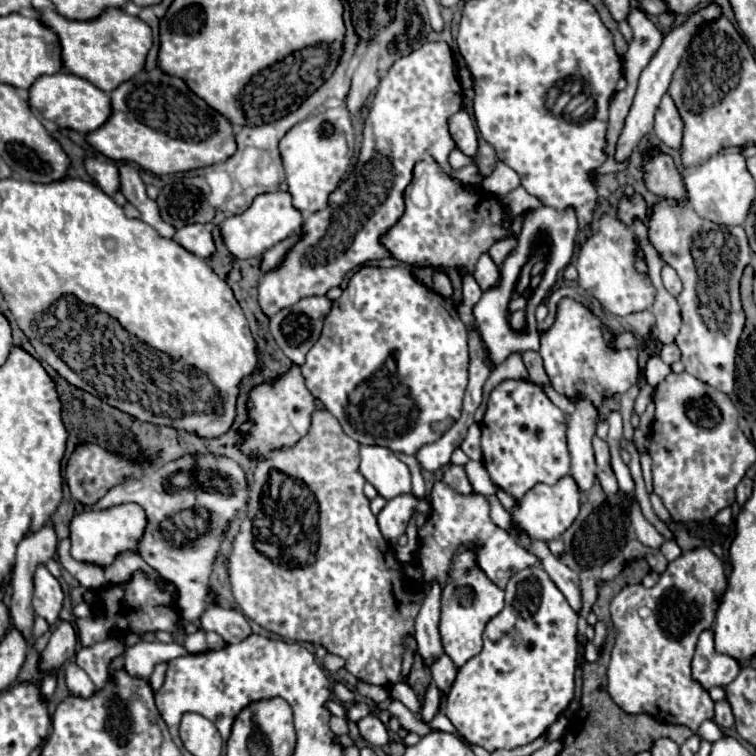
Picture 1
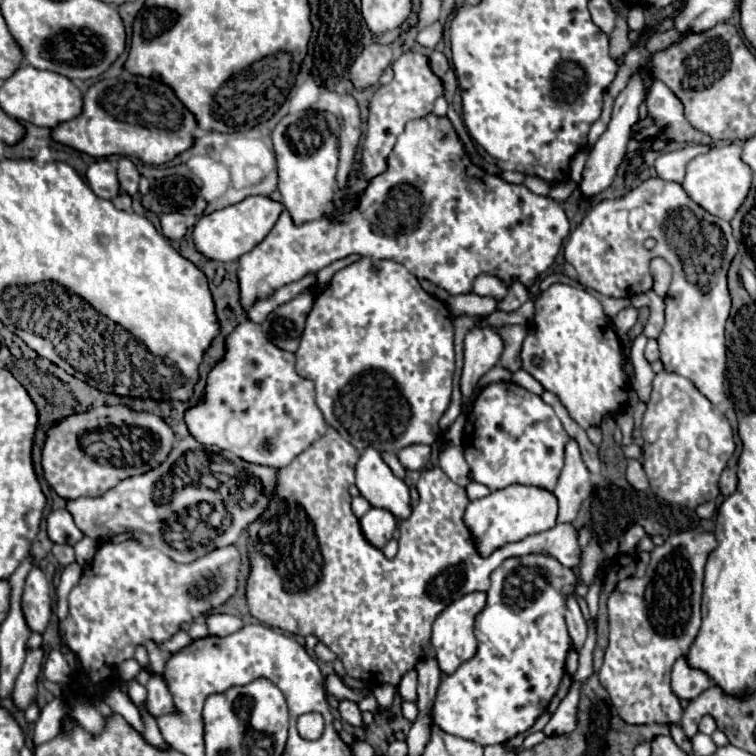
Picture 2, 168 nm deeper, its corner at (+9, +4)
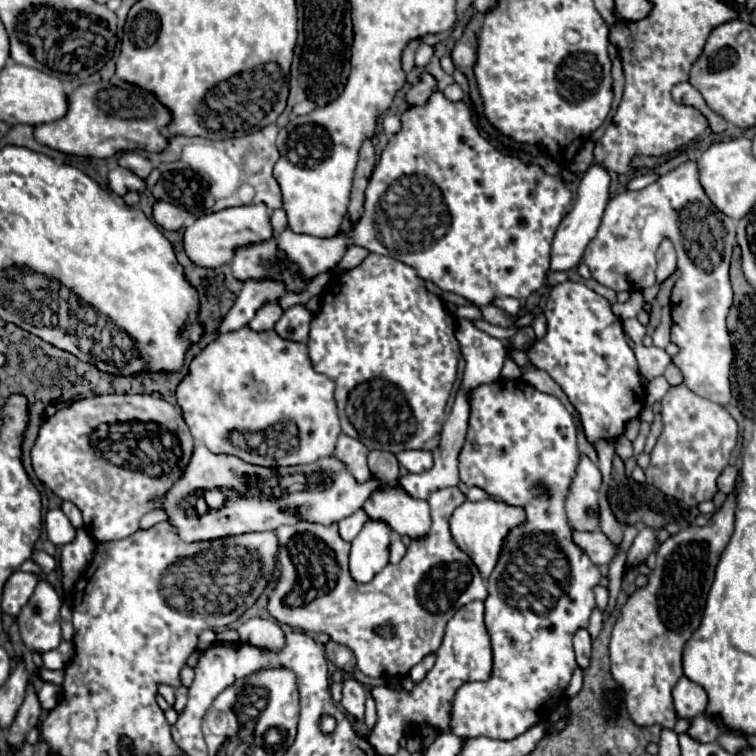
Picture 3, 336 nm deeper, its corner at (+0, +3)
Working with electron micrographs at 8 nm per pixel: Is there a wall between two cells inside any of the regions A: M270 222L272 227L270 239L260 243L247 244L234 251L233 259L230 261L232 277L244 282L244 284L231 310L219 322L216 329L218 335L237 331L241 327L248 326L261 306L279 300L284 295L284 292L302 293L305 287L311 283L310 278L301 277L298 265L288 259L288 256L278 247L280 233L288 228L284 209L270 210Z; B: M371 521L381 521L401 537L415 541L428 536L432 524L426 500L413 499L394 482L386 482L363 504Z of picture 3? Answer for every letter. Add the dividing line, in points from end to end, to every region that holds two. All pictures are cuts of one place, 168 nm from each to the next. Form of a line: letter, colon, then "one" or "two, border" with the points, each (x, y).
A: two, border (243, 281), (247, 279), (270, 279), (280, 282), (286, 291)
B: one

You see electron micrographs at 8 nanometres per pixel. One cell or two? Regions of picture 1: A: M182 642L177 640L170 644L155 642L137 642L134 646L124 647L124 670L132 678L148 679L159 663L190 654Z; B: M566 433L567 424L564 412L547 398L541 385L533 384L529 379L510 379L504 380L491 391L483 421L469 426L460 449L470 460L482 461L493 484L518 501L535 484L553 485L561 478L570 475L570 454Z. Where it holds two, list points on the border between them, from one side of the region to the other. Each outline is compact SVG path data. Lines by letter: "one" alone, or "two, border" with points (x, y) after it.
A: one
B: two, border (480, 423), (480, 442), (482, 460)

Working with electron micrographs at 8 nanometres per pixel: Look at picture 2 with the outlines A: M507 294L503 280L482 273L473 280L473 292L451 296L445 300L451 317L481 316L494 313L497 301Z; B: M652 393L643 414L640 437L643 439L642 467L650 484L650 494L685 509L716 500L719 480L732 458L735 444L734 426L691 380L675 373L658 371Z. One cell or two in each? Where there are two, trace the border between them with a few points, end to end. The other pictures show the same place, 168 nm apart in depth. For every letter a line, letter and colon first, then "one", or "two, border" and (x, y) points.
A: two, border (473, 291), (481, 295), (492, 295), (497, 300)
B: one

